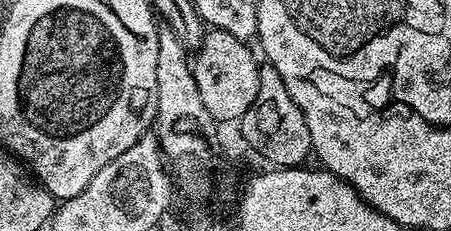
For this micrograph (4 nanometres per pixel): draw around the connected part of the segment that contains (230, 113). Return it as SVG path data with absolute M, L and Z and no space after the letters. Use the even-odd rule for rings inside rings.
M211 28L204 31L203 41L199 43L193 56L193 67L197 91L201 94L201 102L205 102L205 110L209 110L212 121L242 120L245 110L253 106L253 98L257 98L261 64L260 61L255 61L254 54L247 47L244 41L233 38L233 34L225 34L225 30Z

